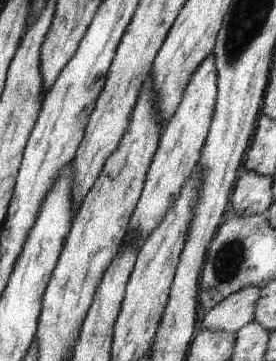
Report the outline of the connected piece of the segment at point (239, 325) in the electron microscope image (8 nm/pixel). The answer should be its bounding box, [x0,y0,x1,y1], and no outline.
[201,288,260,335]

